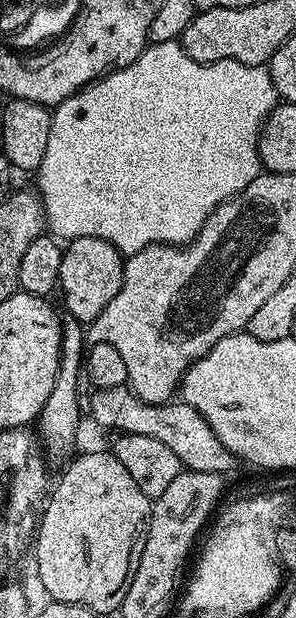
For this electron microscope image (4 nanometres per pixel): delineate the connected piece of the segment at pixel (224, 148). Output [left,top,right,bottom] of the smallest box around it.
[36,40,280,258]

